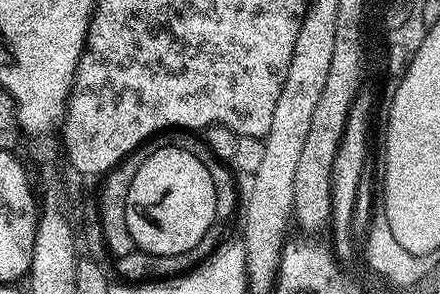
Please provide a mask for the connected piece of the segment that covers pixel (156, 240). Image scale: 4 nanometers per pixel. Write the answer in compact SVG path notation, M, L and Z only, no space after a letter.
M177 146L151 151L136 170L132 186L128 186L126 217L128 234L132 234L135 249L149 252L151 256L175 256L192 250L192 246L211 235L210 227L216 224L216 186L212 186L212 174L208 174L208 166L204 166L194 152Z

